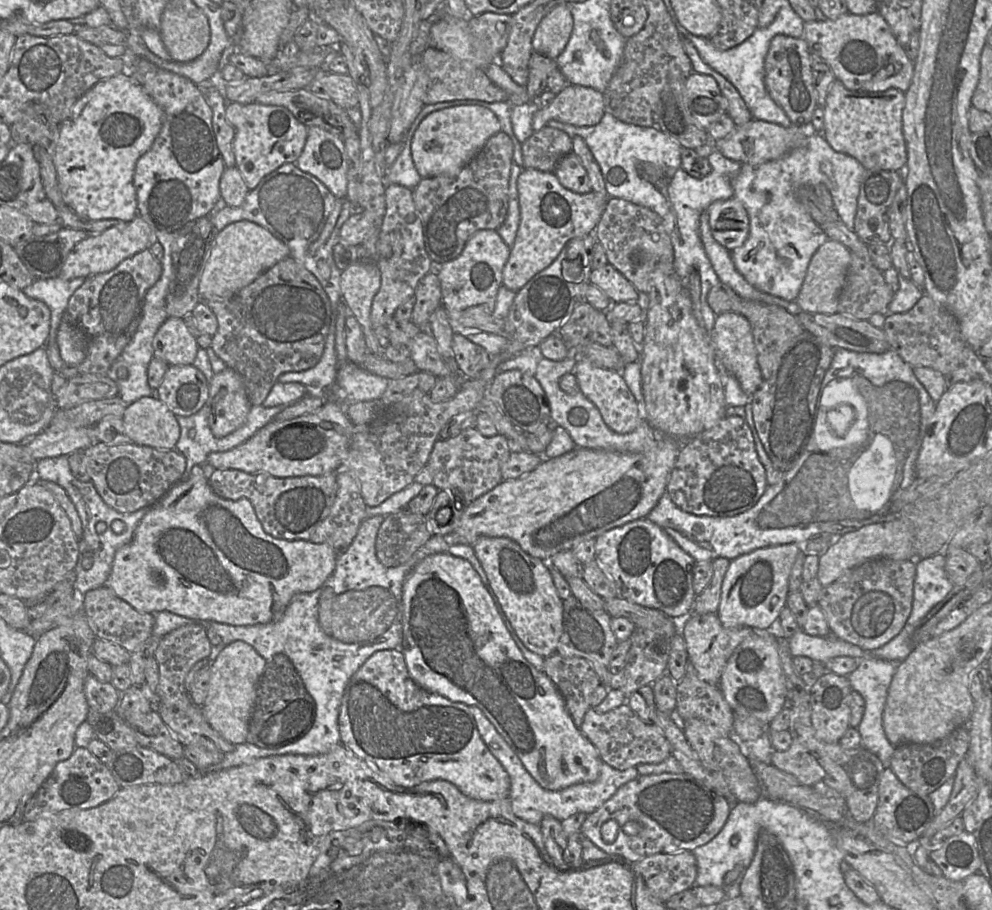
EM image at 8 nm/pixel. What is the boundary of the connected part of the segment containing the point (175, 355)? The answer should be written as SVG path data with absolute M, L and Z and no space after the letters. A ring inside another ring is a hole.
M169 317L153 338L154 358L169 366L193 364L200 349L183 318Z

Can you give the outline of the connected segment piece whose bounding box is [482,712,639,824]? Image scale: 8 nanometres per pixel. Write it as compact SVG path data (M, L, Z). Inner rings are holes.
M483 712L482 716L483 742L508 773L510 778L509 799L512 812L525 822L539 824L546 816L552 816L562 821L578 813L592 814L611 798L621 786L639 776L637 767L621 771L601 762L600 774L594 782L578 783L558 791L546 790L528 773L517 755L496 731Z

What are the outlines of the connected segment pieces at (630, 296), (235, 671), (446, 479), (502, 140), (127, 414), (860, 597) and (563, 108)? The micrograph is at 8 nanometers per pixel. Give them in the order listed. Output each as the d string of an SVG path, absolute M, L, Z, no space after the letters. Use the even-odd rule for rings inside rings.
M610 264L592 269L588 281L601 289L612 303L638 302L640 299L632 283Z
M234 641L219 652L211 666L208 693L201 711L209 725L235 746L246 742L257 698L257 683L266 664L266 660L251 645Z
M468 428L446 440L439 439L432 449L426 468L432 475L432 485L459 496L467 503L488 493L504 481L501 466L512 450L503 435L484 436L475 428Z
M504 132L491 136L481 150L455 177L424 178L412 189L413 202L423 230L425 251L434 269L456 259L467 241L480 230L497 230L505 221L508 211L509 179L512 168L513 142Z
M145 396L130 404L122 416L132 443L174 450L181 429L178 417L155 396Z
M876 558L847 571L823 587L817 605L825 615L830 635L866 652L882 647L906 625L912 610L916 560Z
M568 83L546 107L535 113L532 128L537 132L548 126L550 120L576 127L595 126L604 113L603 93Z

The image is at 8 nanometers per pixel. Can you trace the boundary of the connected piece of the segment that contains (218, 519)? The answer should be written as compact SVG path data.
M204 464L195 465L187 476L148 509L147 514L138 524L132 540L116 552L106 586L141 613L168 611L199 622L218 622L232 626L261 625L279 619L296 595L321 588L332 575L337 557L338 552L327 544L316 544L307 540L284 540L269 535L264 531L249 500L232 501L219 497L209 485Z

